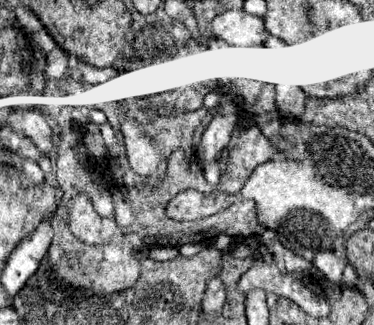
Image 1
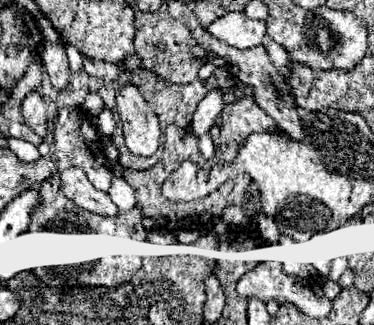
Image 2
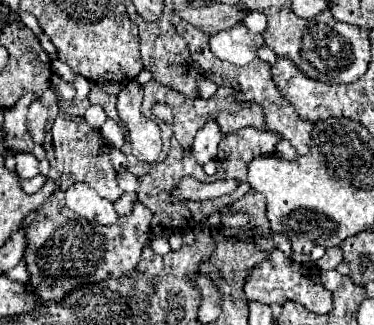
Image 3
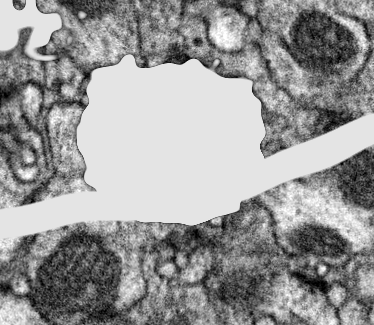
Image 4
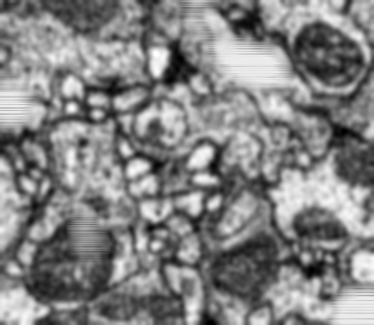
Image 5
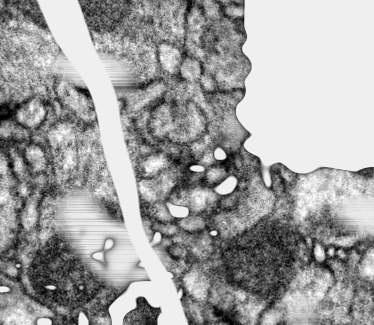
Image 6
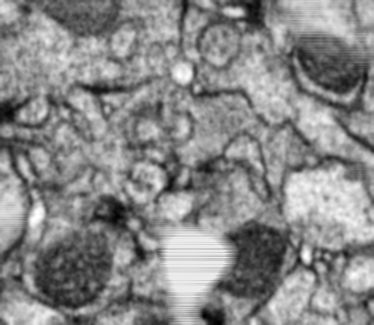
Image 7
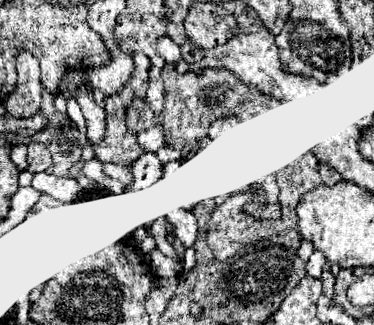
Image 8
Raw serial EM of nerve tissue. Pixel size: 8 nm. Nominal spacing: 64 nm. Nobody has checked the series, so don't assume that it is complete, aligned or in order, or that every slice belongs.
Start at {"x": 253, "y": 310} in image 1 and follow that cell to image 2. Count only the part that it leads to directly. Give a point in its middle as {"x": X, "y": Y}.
{"x": 260, "y": 319}

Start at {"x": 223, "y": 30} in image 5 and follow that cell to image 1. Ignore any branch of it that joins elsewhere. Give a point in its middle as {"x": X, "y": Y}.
{"x": 240, "y": 28}

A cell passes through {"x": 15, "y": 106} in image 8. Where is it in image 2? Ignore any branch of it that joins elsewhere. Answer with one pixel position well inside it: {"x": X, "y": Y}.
{"x": 35, "y": 110}

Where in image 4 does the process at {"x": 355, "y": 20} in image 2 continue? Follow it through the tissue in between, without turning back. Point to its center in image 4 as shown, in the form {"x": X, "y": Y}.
{"x": 305, "y": 14}

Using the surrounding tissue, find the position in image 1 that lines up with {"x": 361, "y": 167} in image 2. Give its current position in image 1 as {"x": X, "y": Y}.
{"x": 363, "y": 178}

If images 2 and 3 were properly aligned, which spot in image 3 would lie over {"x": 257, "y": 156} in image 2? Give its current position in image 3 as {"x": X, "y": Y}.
{"x": 259, "y": 173}

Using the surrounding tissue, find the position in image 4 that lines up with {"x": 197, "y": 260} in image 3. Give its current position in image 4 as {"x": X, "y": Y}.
{"x": 202, "y": 277}

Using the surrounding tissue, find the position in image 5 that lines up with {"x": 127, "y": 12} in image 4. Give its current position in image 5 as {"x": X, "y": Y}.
{"x": 128, "y": 15}

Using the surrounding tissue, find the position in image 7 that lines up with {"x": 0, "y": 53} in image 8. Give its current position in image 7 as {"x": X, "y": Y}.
{"x": 15, "y": 77}

